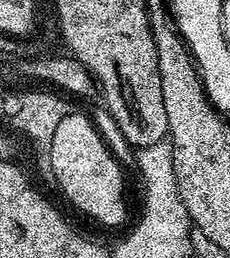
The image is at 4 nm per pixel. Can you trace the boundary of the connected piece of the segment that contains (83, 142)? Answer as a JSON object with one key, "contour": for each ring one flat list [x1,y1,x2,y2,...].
{"contour":[[71,111,55,130,50,148,51,166,57,180,57,190,80,213,93,217,100,225,120,225,128,217,124,202,124,173,108,150,102,134,84,113]]}

